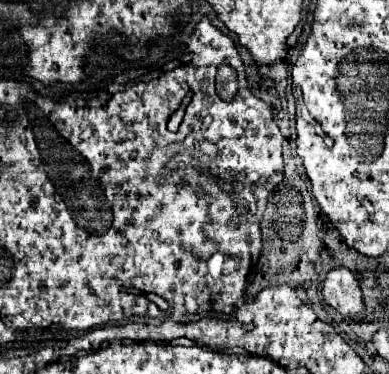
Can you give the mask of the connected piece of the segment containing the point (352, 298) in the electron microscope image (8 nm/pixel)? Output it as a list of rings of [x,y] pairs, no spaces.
[[[333,268],[323,282],[323,300],[341,316],[357,320],[363,310],[363,296],[355,274],[347,268]]]

